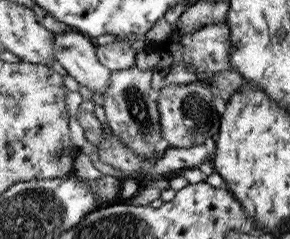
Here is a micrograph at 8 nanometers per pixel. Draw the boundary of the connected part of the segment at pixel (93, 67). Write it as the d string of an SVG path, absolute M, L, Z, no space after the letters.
M76 30L55 33L56 60L80 86L104 96L111 70L97 60L93 43L91 38Z

